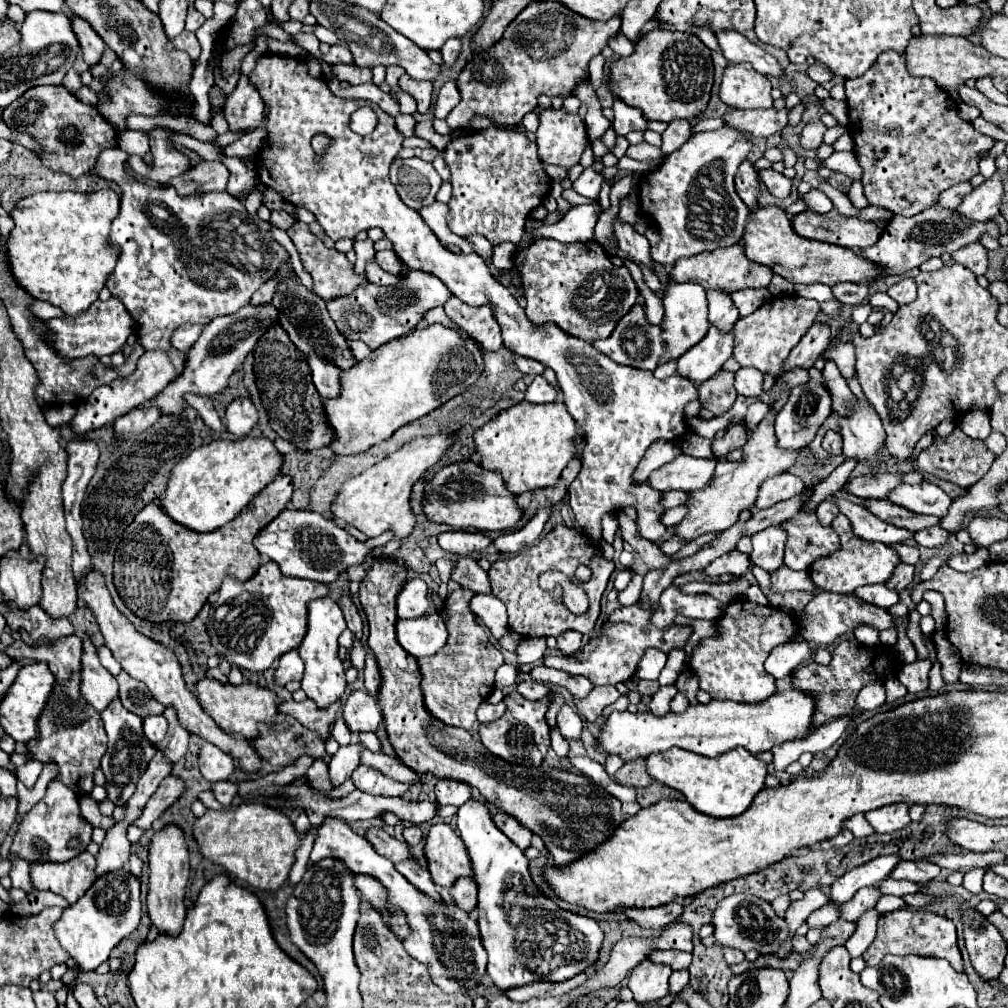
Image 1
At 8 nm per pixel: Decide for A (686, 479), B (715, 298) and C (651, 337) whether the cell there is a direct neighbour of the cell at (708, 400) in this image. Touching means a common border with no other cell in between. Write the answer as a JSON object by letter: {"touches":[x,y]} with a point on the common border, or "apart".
{"A":"apart","B":"apart","C":"apart"}

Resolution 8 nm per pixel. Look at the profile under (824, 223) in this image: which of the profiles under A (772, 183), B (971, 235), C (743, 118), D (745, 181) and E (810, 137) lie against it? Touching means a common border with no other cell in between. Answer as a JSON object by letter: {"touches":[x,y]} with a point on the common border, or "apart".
{"A":"apart","B":{"touches":[872,244]},"C":"apart","D":"apart","E":"apart"}

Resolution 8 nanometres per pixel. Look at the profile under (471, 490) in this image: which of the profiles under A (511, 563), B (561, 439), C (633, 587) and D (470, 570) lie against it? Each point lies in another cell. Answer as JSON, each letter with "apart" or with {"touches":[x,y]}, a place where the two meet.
{"A":"apart","B":{"touches":[501,477]},"C":"apart","D":"apart"}

